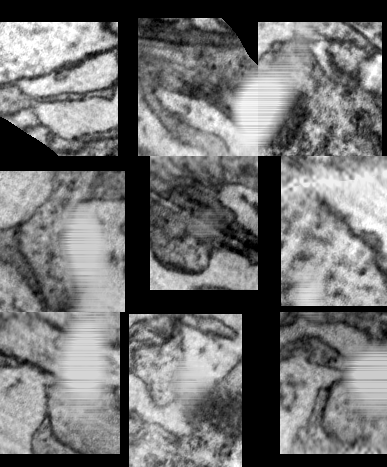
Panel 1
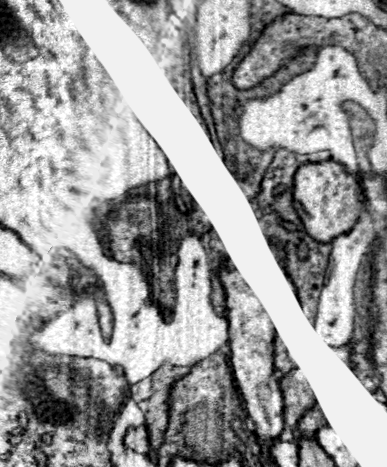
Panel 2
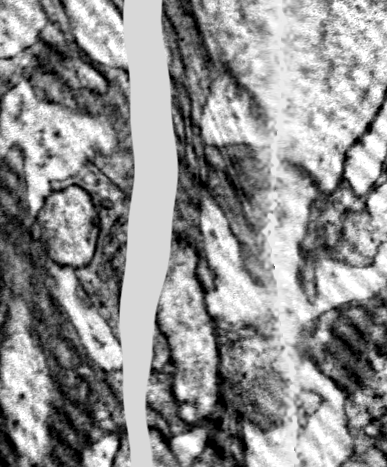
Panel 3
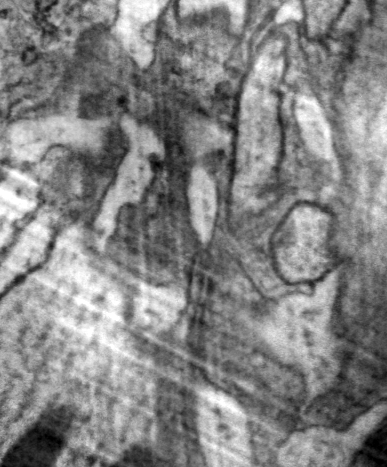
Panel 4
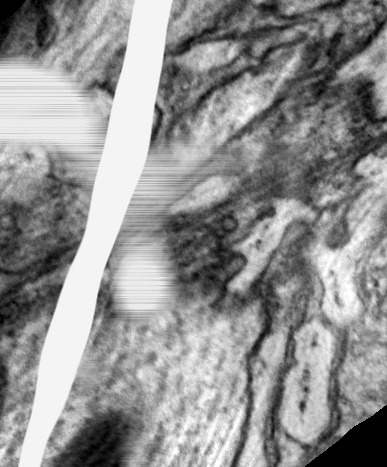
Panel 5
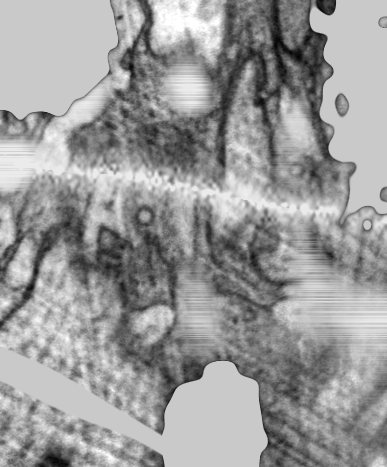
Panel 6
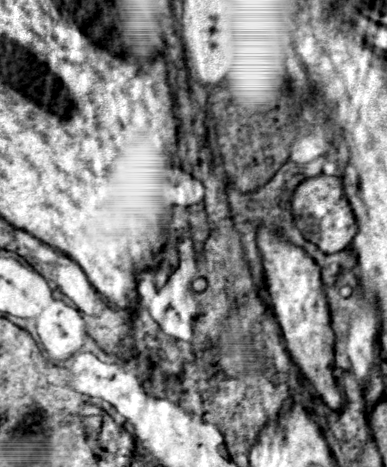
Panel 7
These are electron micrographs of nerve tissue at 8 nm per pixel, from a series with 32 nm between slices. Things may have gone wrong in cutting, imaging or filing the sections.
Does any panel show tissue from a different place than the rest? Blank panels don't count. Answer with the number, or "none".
none

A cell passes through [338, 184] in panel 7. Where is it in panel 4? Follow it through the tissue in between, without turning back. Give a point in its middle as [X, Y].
[302, 253]

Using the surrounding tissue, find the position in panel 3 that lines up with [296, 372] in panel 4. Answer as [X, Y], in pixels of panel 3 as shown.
[43, 102]

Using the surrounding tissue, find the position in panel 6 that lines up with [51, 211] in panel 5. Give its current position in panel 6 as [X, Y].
[233, 330]

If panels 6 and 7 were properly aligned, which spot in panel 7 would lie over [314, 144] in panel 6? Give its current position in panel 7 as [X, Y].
[369, 309]

